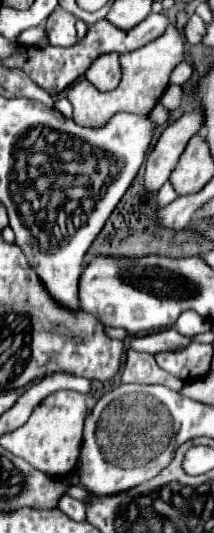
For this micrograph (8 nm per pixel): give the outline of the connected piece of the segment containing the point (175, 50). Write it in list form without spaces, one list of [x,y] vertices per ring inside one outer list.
[[[169,25],[169,29],[165,29],[165,33],[161,37],[157,37],[157,41],[151,41],[149,45],[129,51],[129,53],[121,53],[119,55],[119,65],[121,65],[121,83],[117,89],[109,91],[109,93],[101,93],[97,91],[87,79],[79,79],[77,83],[71,85],[71,89],[67,91],[67,99],[73,105],[73,121],[81,127],[91,127],[91,129],[99,129],[101,125],[107,125],[107,121],[117,115],[117,113],[139,113],[139,115],[147,115],[159,101],[159,97],[163,95],[163,91],[169,85],[169,73],[177,67],[177,63],[183,61],[183,35],[177,31],[175,25]]]

